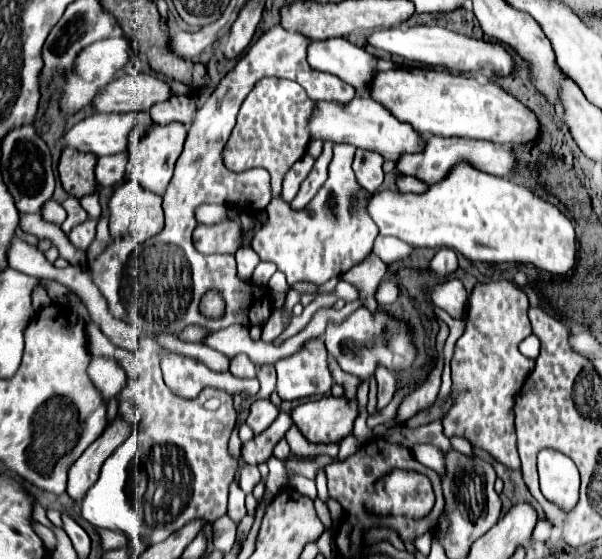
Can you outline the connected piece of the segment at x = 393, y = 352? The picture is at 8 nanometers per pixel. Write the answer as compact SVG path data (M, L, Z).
M358 308L352 316L348 316L342 324L334 324L326 328L324 342L328 352L338 360L340 368L358 378L370 378L378 364L388 370L404 370L410 368L416 356L416 350L410 342L410 330L404 322L398 322L392 316L372 316L366 314L364 308Z

